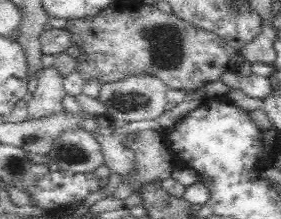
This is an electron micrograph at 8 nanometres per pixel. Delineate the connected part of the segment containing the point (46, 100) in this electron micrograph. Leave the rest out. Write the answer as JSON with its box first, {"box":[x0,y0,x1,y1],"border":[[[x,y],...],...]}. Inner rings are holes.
{"box":[27,67,67,119],"border":[[[47,67],[37,77],[37,86],[27,103],[29,119],[48,116],[63,110],[63,98],[67,91],[63,86],[63,74],[57,67]]]}

